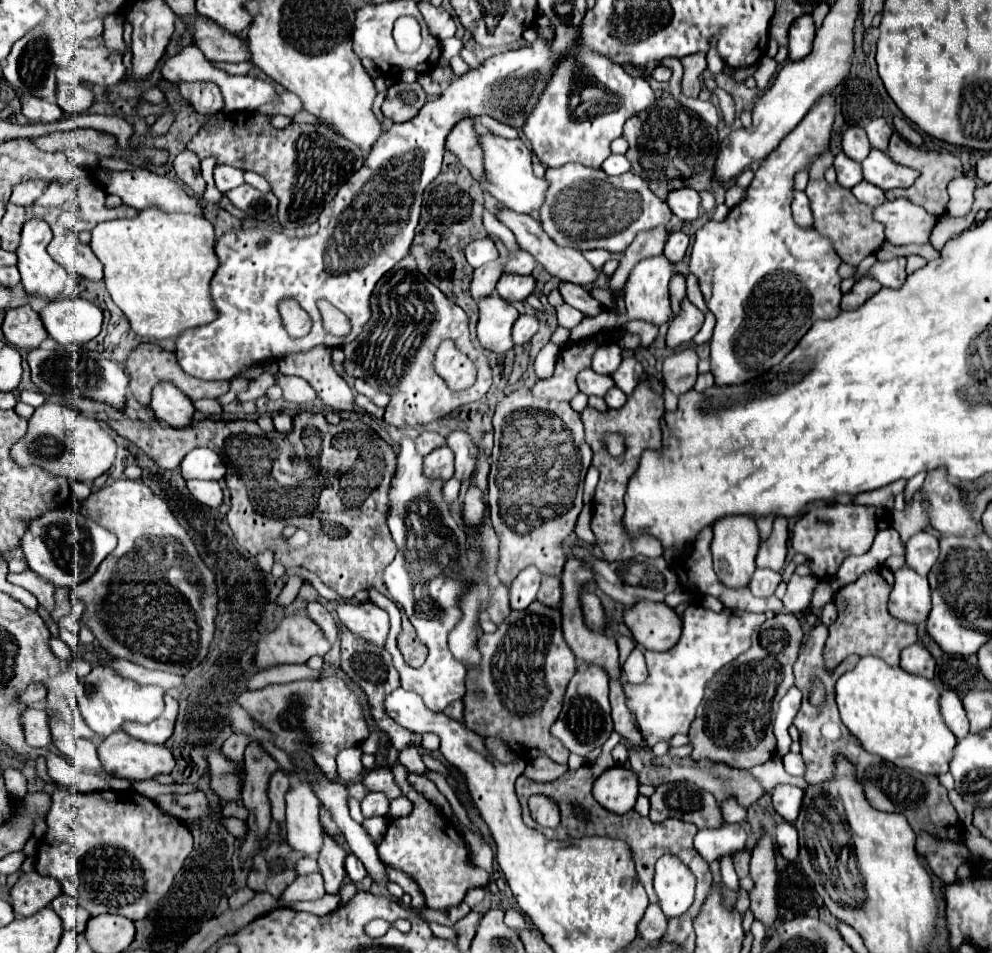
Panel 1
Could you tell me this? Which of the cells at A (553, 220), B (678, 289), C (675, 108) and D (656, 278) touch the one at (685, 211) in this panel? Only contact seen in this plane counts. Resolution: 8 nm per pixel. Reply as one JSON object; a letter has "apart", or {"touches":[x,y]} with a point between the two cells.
{"A":{"touches":[669,208]},"B":"apart","C":{"touches":[681,188]},"D":"apart"}

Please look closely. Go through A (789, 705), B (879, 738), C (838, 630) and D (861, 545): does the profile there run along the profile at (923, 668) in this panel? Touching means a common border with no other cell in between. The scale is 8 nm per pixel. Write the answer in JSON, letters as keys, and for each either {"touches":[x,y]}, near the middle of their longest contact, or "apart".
{"A":"apart","B":{"touches":[916,673]},"C":{"touches":[904,649]},"D":"apart"}

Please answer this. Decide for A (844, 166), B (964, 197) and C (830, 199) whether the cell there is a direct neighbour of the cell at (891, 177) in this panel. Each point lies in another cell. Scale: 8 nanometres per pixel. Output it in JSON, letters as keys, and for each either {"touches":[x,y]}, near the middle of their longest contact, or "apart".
{"A":{"touches":[861,171]},"B":"apart","C":"apart"}

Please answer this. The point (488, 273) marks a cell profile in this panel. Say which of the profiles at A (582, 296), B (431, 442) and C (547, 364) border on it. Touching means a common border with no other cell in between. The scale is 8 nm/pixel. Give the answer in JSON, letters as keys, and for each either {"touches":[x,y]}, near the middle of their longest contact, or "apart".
{"A":"apart","B":"apart","C":"apart"}

